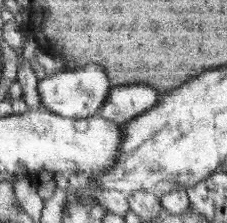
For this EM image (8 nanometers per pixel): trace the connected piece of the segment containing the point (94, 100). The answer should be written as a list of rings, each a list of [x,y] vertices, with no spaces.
[[[88,64],[84,67],[72,66],[67,71],[45,76],[39,80],[38,92],[43,104],[56,114],[66,118],[85,119],[98,114],[100,108],[105,105],[113,88],[111,84],[108,74],[100,66]]]

